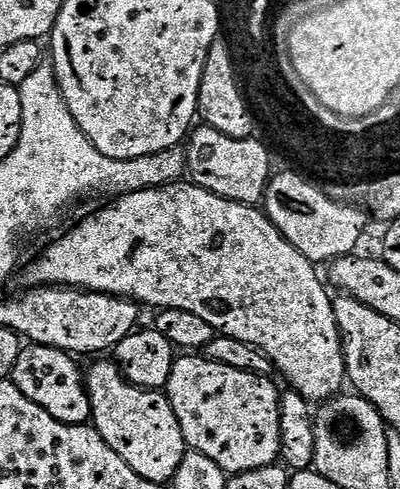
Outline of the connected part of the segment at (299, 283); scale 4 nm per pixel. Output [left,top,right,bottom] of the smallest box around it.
[26,184,347,404]

